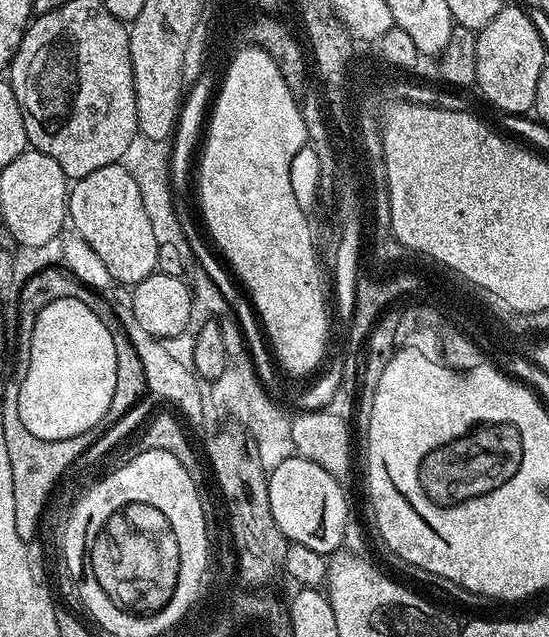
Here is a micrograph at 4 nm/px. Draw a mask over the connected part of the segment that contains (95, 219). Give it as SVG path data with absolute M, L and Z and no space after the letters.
M121 164L102 166L102 170L94 170L94 174L86 174L86 178L75 181L68 193L68 214L74 231L87 242L90 250L106 262L106 270L110 270L113 281L120 280L127 286L134 286L142 282L150 273L157 271L158 245L155 242L153 227L146 209L142 204L141 191L134 179L123 169Z

